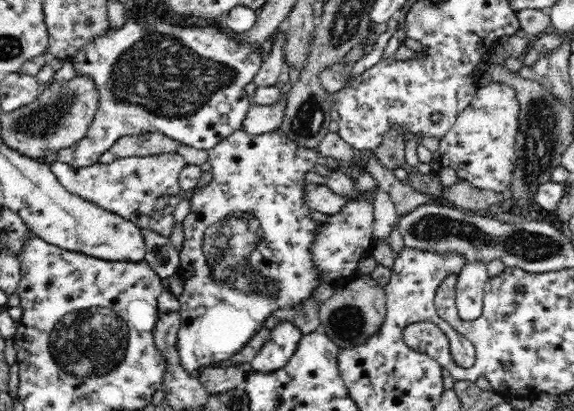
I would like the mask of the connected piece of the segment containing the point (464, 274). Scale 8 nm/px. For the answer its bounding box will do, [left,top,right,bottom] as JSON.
[456,261,490,321]

